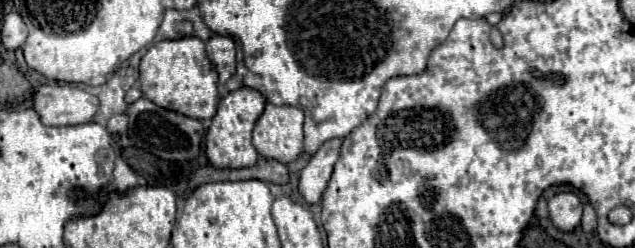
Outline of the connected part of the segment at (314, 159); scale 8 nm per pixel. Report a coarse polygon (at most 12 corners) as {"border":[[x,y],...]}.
{"border":[[342,139],[326,141],[300,173],[308,205],[322,199]]}

